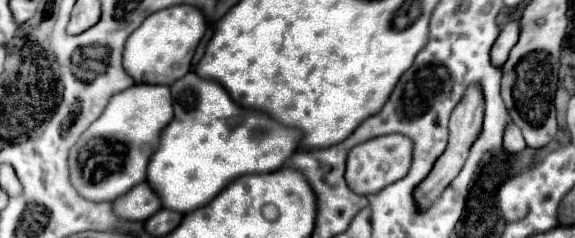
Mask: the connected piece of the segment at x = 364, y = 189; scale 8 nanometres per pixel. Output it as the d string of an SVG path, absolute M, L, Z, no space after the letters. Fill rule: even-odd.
M381 135L375 139L369 139L349 151L347 159L347 171L345 179L349 187L361 195L371 195L381 191L383 187L399 181L401 177L407 175L413 159L413 141L407 135Z

